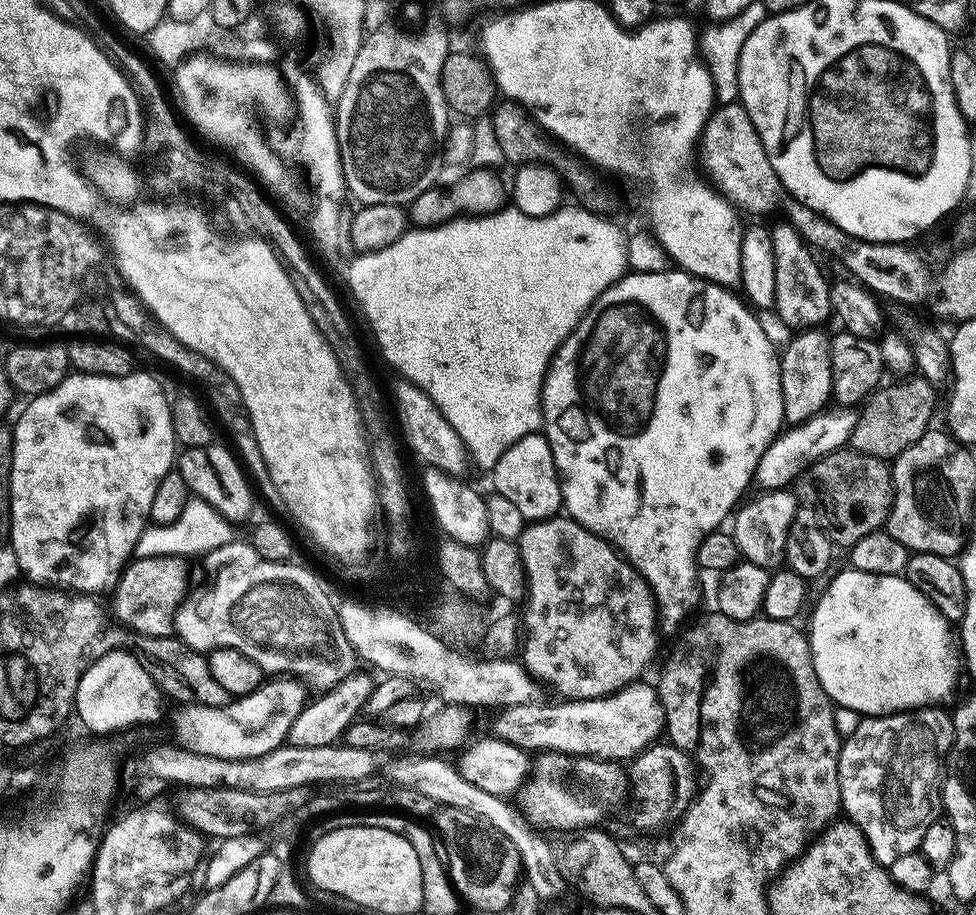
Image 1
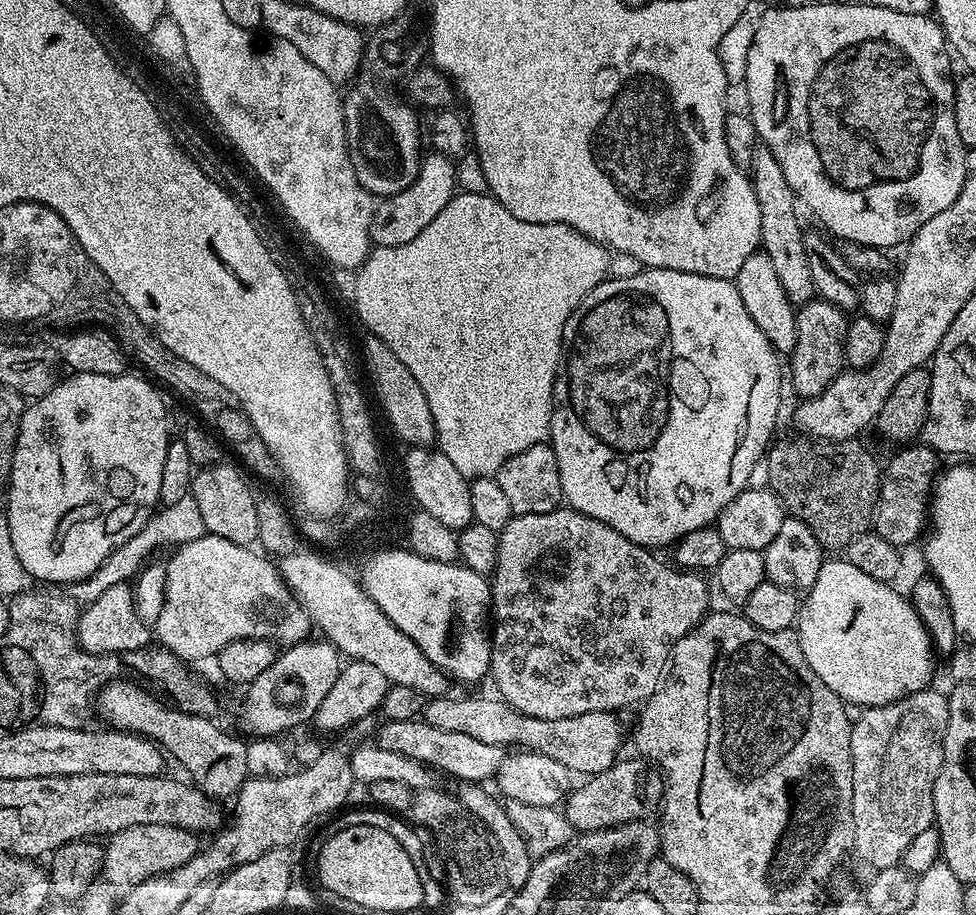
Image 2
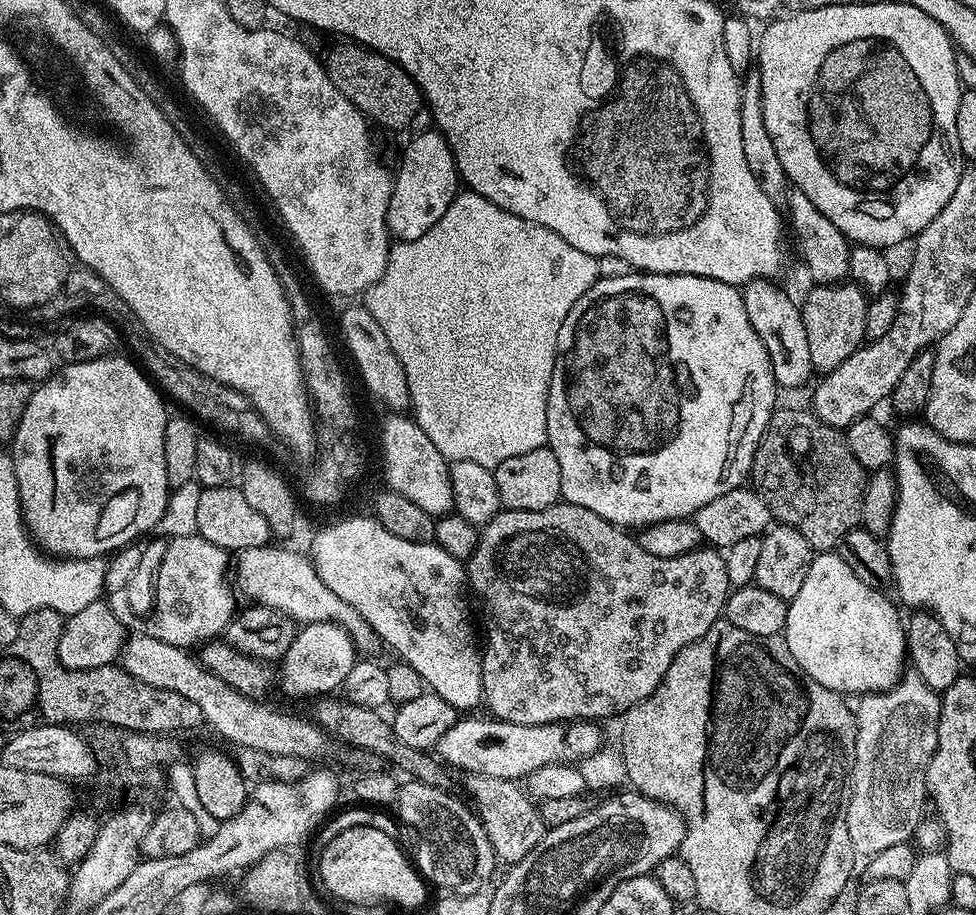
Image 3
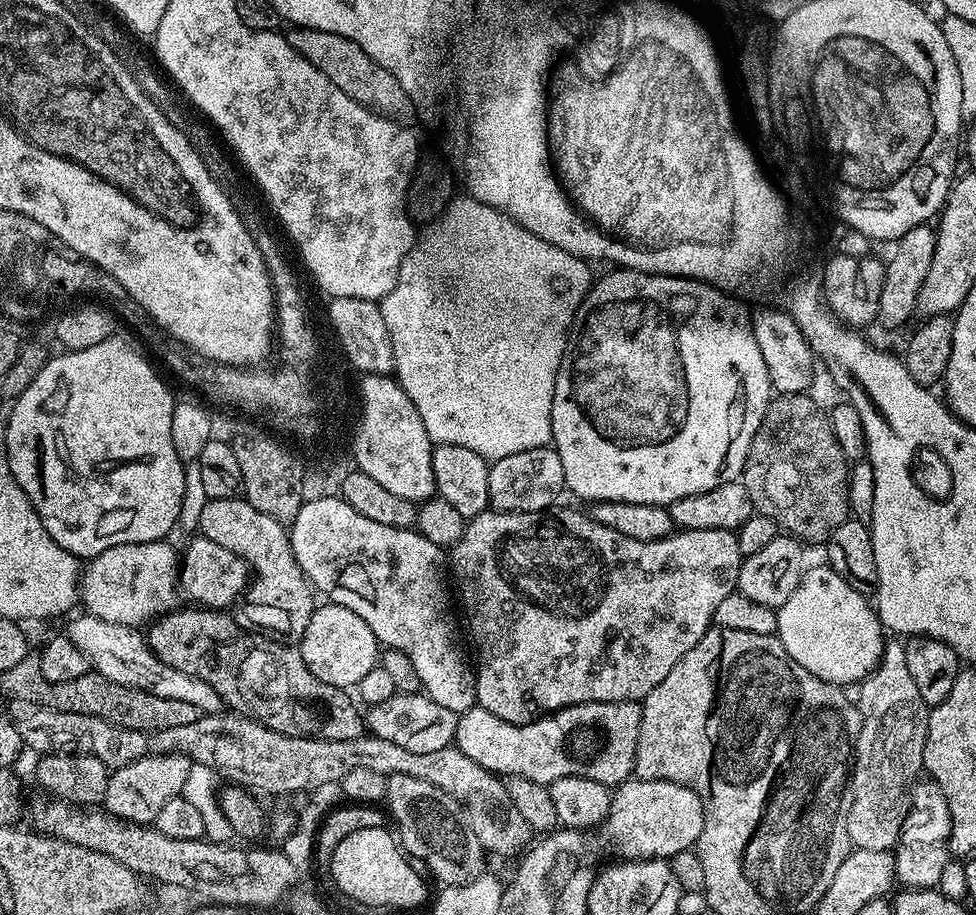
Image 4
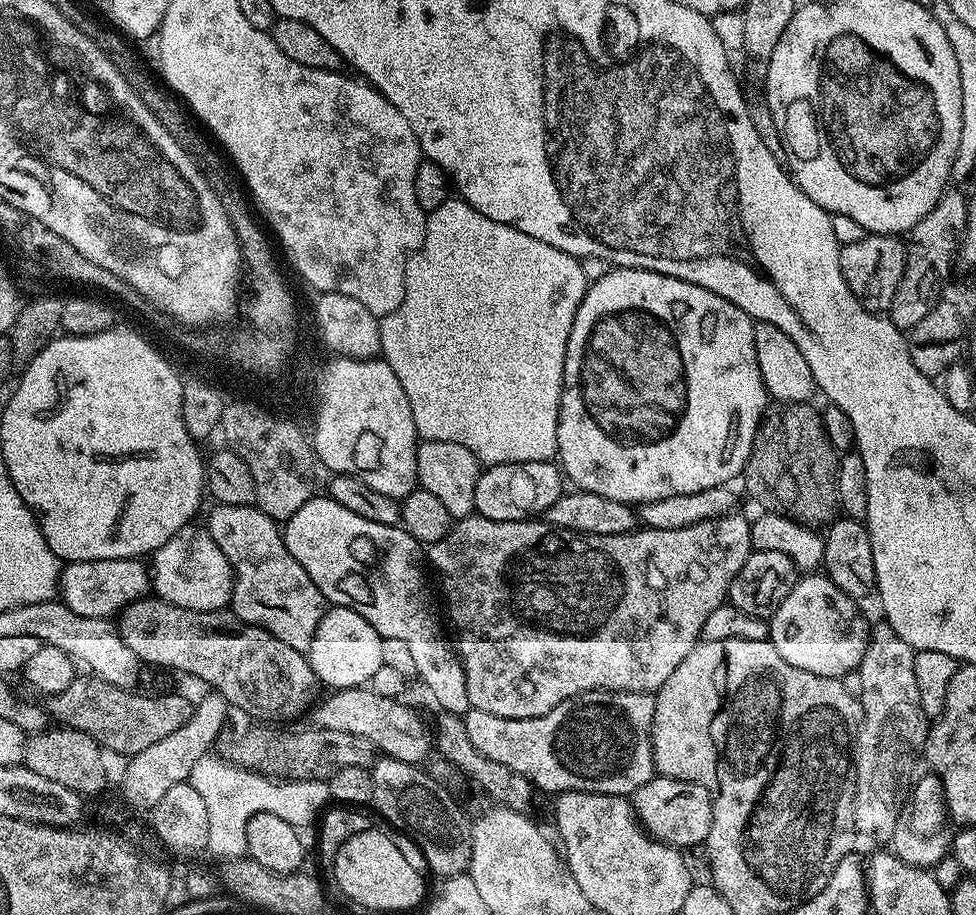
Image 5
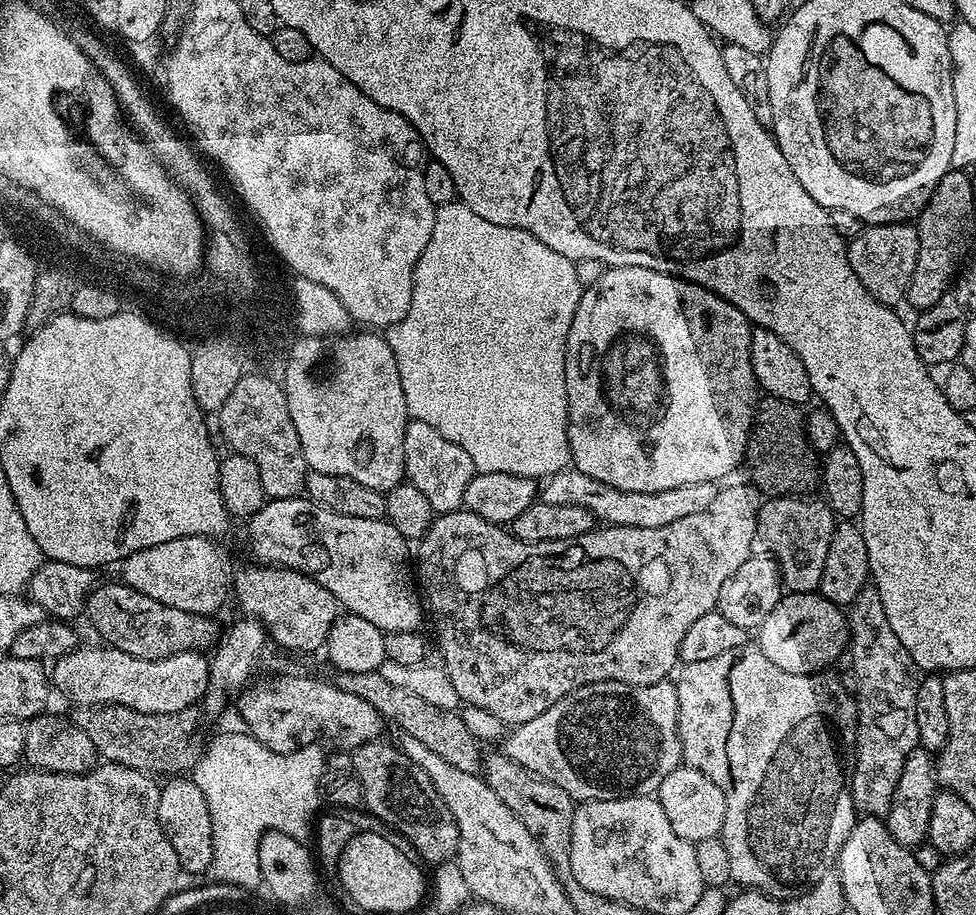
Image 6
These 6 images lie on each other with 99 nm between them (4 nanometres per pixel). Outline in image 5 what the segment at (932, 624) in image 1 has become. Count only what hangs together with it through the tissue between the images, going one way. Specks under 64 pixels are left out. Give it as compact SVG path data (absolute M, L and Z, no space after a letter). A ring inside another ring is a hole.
M827 574L801 575L770 617L772 645L798 670L810 670L810 674L819 676L847 677L847 672L859 669L870 631L863 618L856 616L856 608L857 601L838 590Z

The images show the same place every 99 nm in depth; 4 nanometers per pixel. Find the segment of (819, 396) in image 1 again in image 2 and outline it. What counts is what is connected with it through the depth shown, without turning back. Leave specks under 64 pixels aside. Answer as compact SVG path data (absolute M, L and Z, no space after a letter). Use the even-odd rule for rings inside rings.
M813 298L807 304L799 305L796 314L796 341L790 353L792 360L792 388L797 397L807 398L822 394L834 378L845 371L844 343L849 317L845 309L834 306L830 302Z

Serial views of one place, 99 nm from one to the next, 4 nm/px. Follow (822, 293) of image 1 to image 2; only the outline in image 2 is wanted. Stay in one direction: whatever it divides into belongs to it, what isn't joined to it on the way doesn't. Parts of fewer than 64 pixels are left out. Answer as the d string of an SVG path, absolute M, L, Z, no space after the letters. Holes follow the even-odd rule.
M757 146L753 149L750 179L754 194L758 198L758 214L762 214L762 251L774 265L778 282L782 282L782 290L786 290L786 298L790 298L794 306L807 304L816 296L816 287L814 278L810 278L810 262L806 262L805 229L800 228L800 216L796 213L798 201L794 190L790 182L786 182L786 174L782 174L782 166L778 166L778 158L774 158L769 148Z

